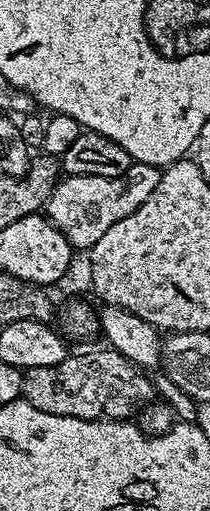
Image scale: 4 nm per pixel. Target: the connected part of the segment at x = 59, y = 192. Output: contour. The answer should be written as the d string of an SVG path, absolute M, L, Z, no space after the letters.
M133 162L126 174L118 178L105 176L65 175L50 194L46 205L46 215L55 228L72 244L73 249L91 250L94 242L114 226L122 218L134 214L150 194L154 194L154 186L158 186L161 169L149 164Z

